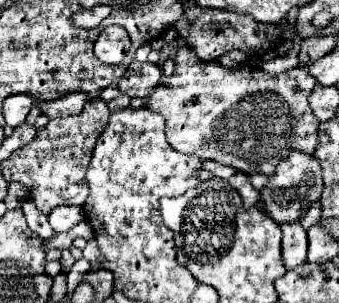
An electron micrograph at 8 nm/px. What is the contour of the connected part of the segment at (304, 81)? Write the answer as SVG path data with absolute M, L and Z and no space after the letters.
M183 46L175 56L175 74L163 76L161 84L149 96L147 108L165 116L167 138L177 152L193 154L201 160L209 158L233 166L235 170L245 174L257 172L271 176L279 160L283 160L289 150L299 150L307 154L315 152L319 120L307 106L313 86L315 80L309 72L305 72L305 66L291 68L283 74L267 74L253 64L225 68L219 62L201 62L193 48Z

